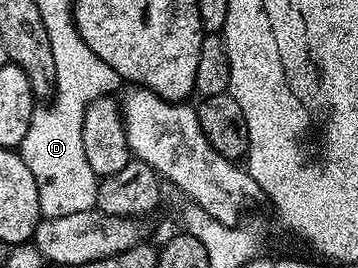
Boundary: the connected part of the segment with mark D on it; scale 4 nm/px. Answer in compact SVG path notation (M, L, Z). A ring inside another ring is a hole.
M69 37L69 41L61 41L61 45L77 45L77 49L73 49L73 53L57 53L53 96L48 103L38 104L34 108L31 127L27 127L27 135L23 135L23 143L19 147L23 163L31 167L31 175L35 175L35 187L39 187L42 218L75 215L75 211L87 211L96 206L99 178L95 171L91 171L91 163L87 163L87 151L83 151L83 119L89 106L98 97L112 94L112 89L119 85L118 78L111 75L107 63L91 59L89 48L85 46L83 39L73 41L73 37Z

